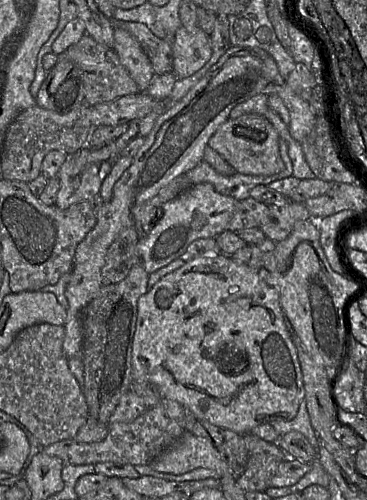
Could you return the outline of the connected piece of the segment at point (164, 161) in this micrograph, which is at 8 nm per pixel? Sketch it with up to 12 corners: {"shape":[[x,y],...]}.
{"shape":[[230,46],[157,118],[76,248],[63,352],[133,209],[202,162],[232,109],[276,94],[301,143],[317,116],[261,48]]}

